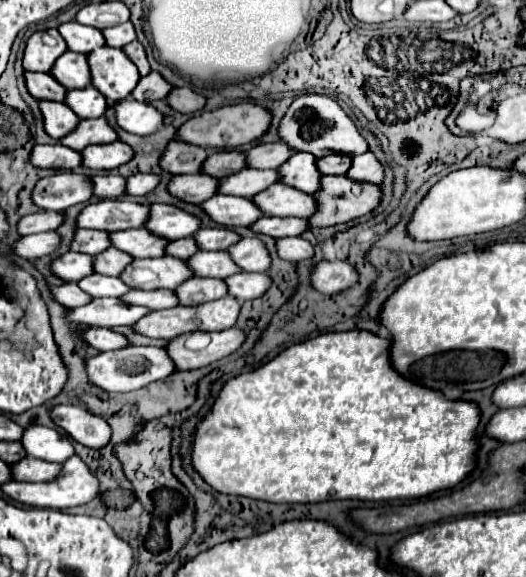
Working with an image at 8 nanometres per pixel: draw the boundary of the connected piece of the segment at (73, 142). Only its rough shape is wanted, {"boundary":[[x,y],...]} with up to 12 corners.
{"boundary":[[107,118],[81,120],[61,144],[81,152],[117,142]]}

